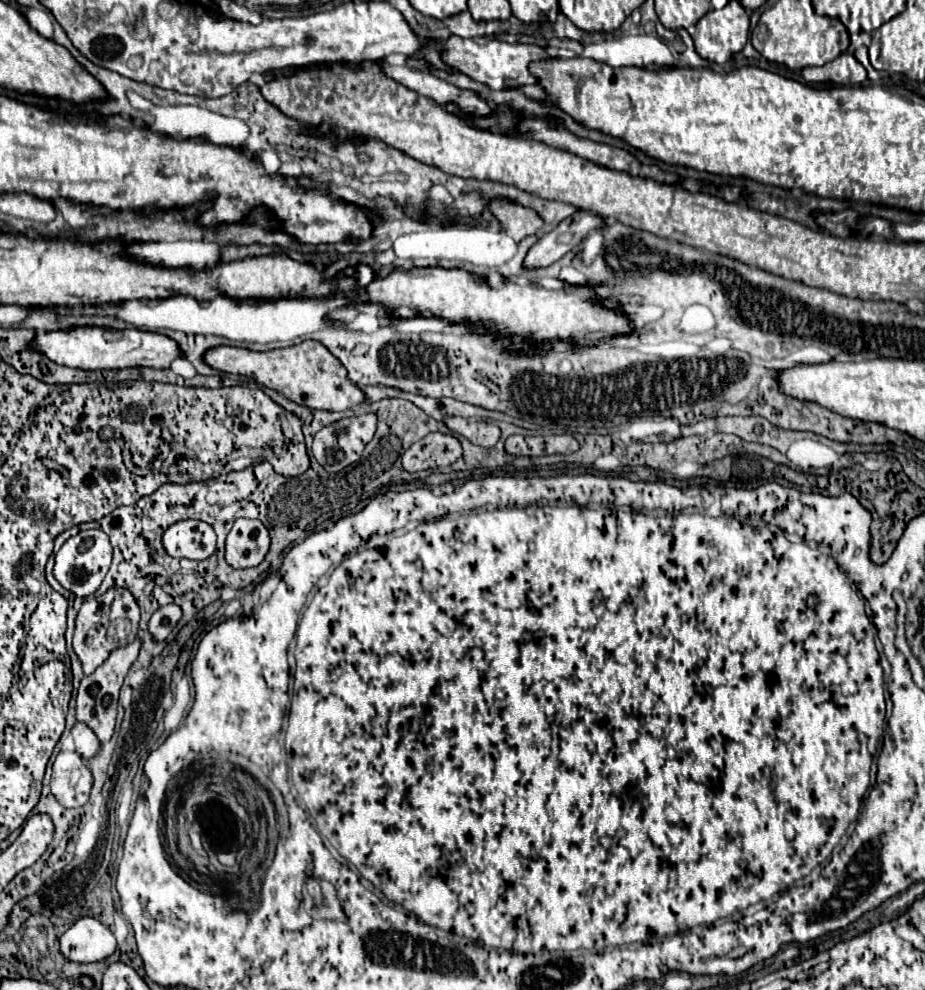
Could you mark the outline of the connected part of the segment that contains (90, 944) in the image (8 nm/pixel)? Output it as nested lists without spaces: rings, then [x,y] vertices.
[[[81,918],[61,936],[61,952],[73,962],[99,962],[115,952],[115,936],[99,920]]]

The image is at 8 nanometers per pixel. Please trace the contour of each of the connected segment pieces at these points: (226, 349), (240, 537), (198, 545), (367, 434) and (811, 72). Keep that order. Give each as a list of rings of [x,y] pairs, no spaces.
[[[305,340],[297,346],[277,348],[269,352],[253,352],[235,346],[215,346],[203,354],[203,360],[207,366],[225,374],[241,374],[253,378],[265,388],[277,390],[287,400],[307,406],[311,410],[347,410],[353,404],[365,402],[365,396],[359,386],[347,382],[347,372],[343,364],[335,356],[331,356],[325,346],[313,340]]]
[[[239,518],[227,534],[225,560],[233,568],[259,566],[269,550],[269,544],[269,530],[260,520]]]
[[[201,520],[177,522],[165,530],[163,546],[175,558],[207,560],[215,552],[215,530]]]
[[[361,414],[341,418],[329,426],[323,426],[313,438],[315,460],[331,474],[359,460],[365,444],[373,438],[377,428],[375,414]]]
[[[847,52],[825,66],[805,68],[801,76],[805,78],[805,82],[829,82],[833,86],[853,86],[867,80],[865,68]]]

